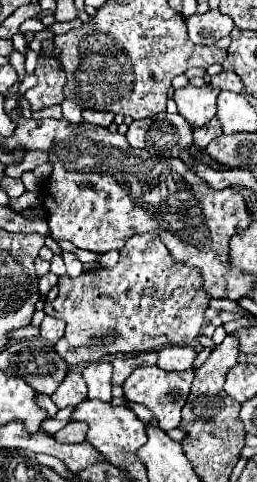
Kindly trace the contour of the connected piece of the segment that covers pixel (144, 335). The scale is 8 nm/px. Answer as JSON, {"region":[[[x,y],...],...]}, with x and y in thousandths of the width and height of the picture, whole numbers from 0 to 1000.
{"region":[[[603,483],[518,488],[471,517],[463,546],[440,558],[362,558],[276,579],[245,571],[230,579],[230,612],[214,624],[175,629],[175,649],[230,658],[261,670],[253,695],[222,707],[222,732],[268,757],[339,757],[455,732],[564,732],[588,724],[634,724],[650,716],[735,716],[782,695],[790,649],[813,637],[813,608],[790,600],[782,562],[689,546],[642,504]]]}

